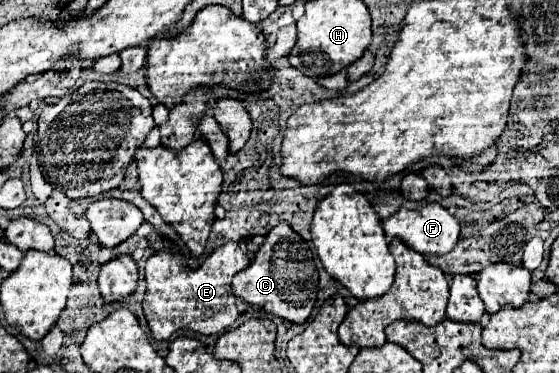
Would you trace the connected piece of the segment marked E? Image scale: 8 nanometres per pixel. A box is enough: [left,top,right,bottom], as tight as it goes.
[144,242,250,340]

